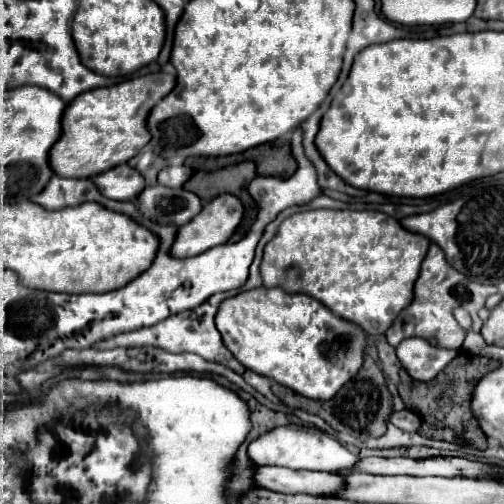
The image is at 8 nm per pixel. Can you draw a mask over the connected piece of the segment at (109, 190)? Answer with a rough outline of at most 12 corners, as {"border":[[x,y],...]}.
{"border":[[125,163],[91,177],[105,197],[133,201],[145,187]]}

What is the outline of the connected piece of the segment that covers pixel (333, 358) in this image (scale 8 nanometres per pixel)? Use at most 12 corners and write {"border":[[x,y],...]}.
{"border":[[281,287],[225,299],[215,325],[247,369],[331,399],[367,333]]}

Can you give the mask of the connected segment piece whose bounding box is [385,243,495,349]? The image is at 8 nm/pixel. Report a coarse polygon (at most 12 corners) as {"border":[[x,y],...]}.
{"border":[[431,243],[415,297],[385,337],[435,339],[459,349],[465,331],[463,307],[473,329],[493,287],[473,285]]}

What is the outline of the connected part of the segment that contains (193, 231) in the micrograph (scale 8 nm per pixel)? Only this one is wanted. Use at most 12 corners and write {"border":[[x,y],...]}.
{"border":[[235,195],[209,201],[177,229],[171,255],[195,257],[225,243],[241,221]]}

